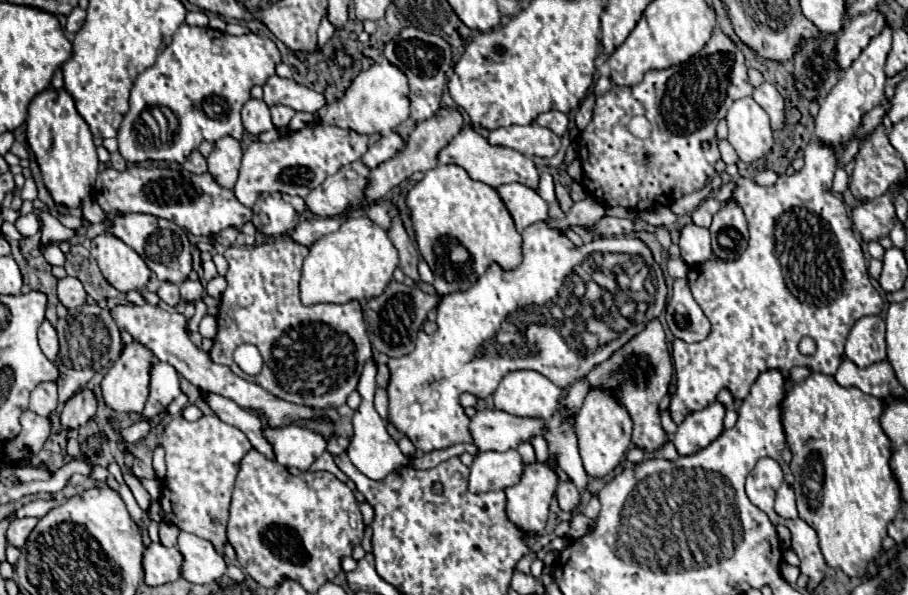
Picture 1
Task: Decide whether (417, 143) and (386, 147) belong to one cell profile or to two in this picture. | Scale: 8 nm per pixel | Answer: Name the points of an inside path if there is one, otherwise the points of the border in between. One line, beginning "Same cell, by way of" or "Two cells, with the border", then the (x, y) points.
Two cells, with the border (371, 169), (377, 168), (382, 162), (390, 160), (398, 152), (403, 151), (405, 141)

